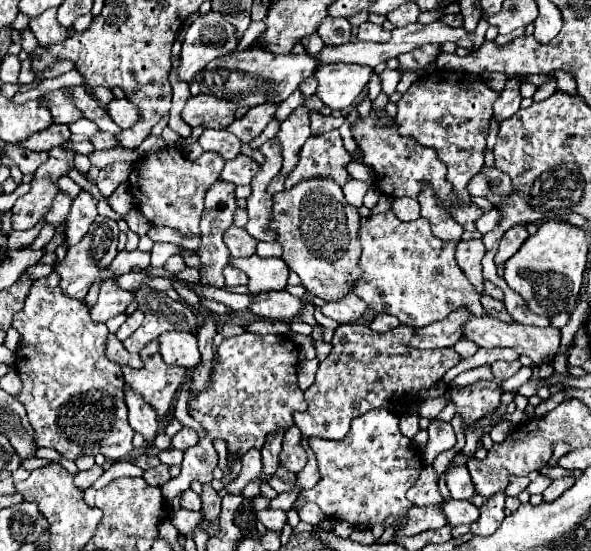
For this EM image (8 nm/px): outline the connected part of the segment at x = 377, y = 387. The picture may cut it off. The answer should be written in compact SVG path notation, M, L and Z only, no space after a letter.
M340 324L334 330L332 354L320 362L314 384L304 392L308 410L294 412L294 424L300 428L300 432L304 436L342 440L348 434L350 422L376 406L406 412L410 404L418 402L420 390L432 388L442 380L446 370L460 362L460 354L454 348L412 348L412 336L414 328L406 324L400 324L384 334L372 332L364 324Z

